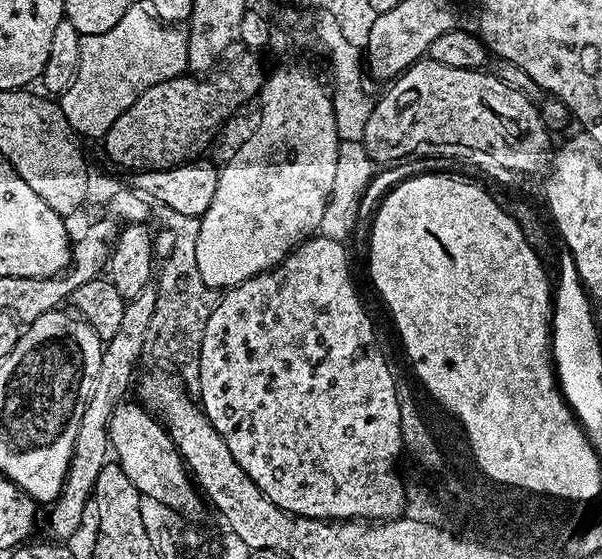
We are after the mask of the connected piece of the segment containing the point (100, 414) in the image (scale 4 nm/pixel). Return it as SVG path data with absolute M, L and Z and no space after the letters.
M150 286L139 294L139 298L125 301L123 319L115 338L104 341L99 362L99 374L95 378L93 392L85 404L81 425L75 438L73 457L69 463L69 473L60 496L52 501L49 512L49 528L54 532L56 539L65 542L68 536L73 536L81 528L85 520L85 507L90 507L95 478L99 478L99 470L107 463L111 456L109 442L109 419L114 409L126 399L125 391L130 391L135 380L133 370L137 366L137 359L141 352L146 351L147 334L151 330L151 314L155 314L156 287Z

